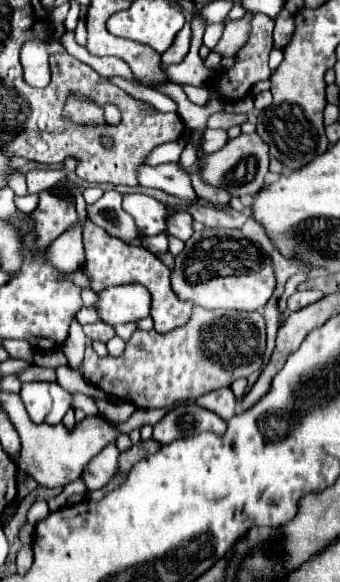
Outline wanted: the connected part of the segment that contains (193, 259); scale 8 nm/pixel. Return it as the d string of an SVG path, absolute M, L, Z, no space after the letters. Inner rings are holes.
M206 228L204 232L194 232L194 236L186 242L184 250L174 258L170 282L174 294L180 300L192 302L194 306L206 310L220 308L242 312L262 310L276 286L272 260L262 250L262 246L246 238L240 230L228 228ZM212 274L226 274L226 276L212 276Z

